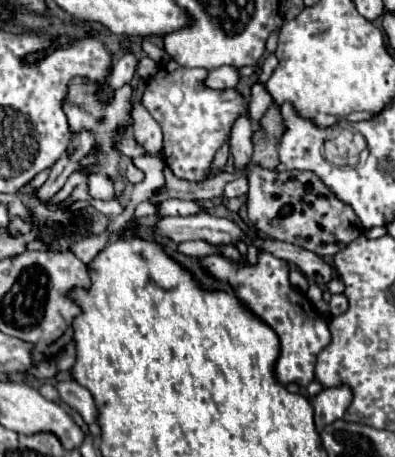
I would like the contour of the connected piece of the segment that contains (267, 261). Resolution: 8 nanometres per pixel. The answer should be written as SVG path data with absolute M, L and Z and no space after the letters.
M260 253L256 265L236 265L222 255L208 255L202 259L202 265L210 275L228 281L240 301L244 301L264 323L268 323L280 337L280 357L276 363L276 377L280 383L298 383L308 387L314 381L316 355L330 343L328 321L318 315L306 295L294 291L288 281L288 263L272 257L270 253Z

